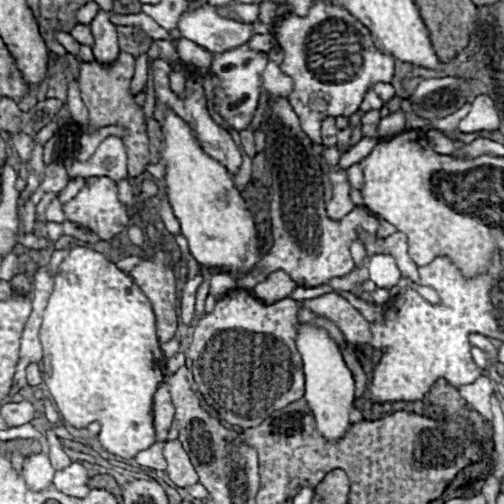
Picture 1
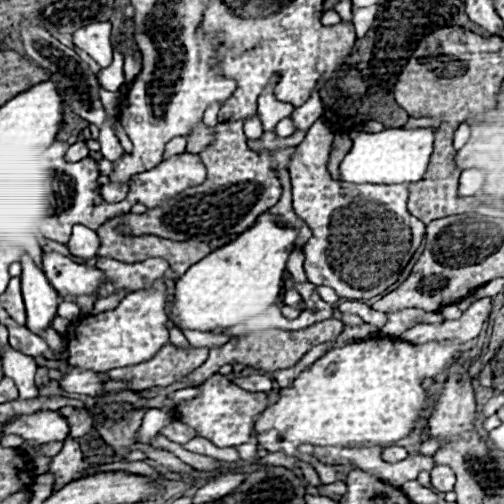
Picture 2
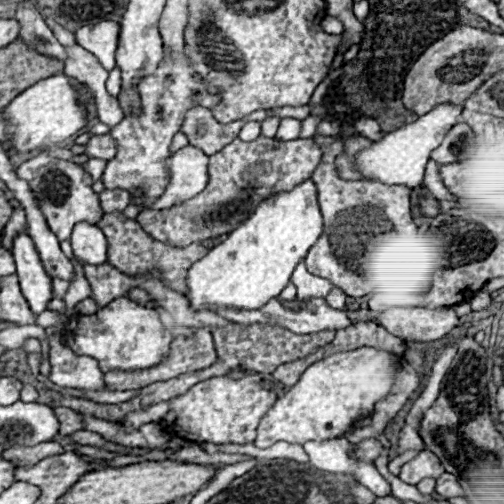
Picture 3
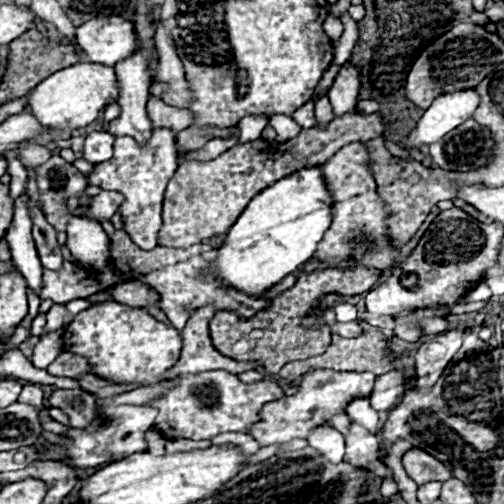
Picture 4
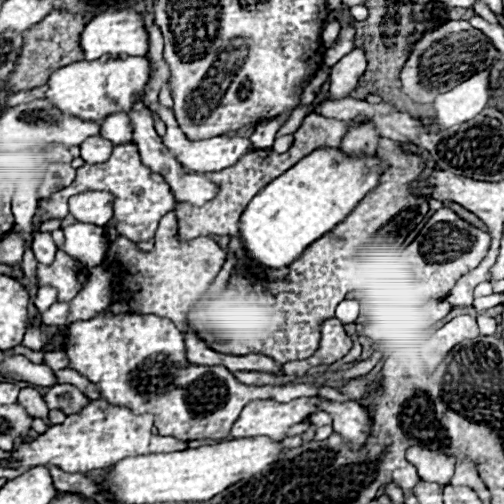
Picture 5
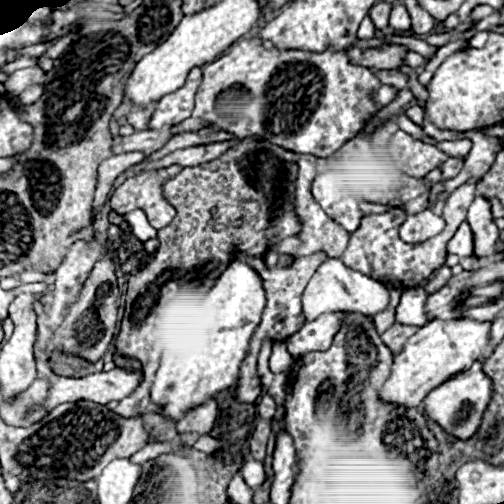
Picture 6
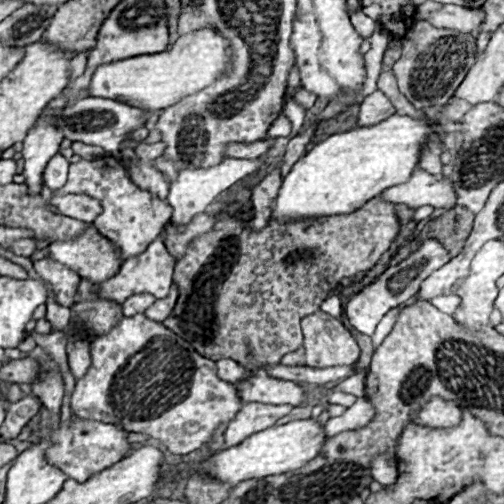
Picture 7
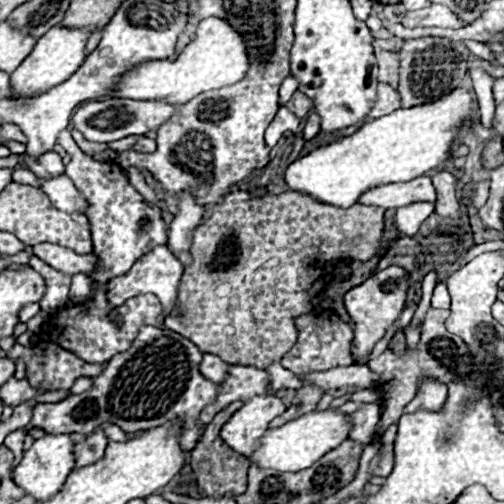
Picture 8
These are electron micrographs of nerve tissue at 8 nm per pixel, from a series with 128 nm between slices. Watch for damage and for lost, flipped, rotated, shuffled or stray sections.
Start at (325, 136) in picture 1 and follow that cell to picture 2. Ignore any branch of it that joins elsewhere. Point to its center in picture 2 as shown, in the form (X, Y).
(113, 193)

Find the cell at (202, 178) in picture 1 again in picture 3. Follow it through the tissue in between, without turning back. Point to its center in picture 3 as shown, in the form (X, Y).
(255, 264)

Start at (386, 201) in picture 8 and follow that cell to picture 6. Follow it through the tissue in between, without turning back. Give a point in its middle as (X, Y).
(102, 387)

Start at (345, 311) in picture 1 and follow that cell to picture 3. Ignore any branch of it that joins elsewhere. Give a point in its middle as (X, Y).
(368, 234)

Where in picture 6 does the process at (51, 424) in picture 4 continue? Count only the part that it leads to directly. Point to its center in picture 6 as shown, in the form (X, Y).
(398, 20)

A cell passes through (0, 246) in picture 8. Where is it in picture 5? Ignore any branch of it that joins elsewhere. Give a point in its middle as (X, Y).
(44, 247)

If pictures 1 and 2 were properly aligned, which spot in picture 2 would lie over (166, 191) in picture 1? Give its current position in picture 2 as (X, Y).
(202, 345)

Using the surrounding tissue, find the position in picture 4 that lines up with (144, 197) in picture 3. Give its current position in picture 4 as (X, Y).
(144, 197)

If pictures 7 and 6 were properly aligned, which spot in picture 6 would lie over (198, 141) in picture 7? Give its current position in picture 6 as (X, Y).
(347, 331)

